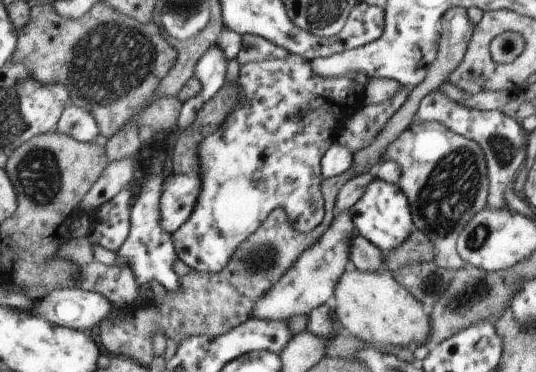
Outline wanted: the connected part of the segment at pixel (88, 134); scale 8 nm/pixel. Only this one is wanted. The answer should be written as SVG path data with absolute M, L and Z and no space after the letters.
M69 104L58 120L58 132L68 134L80 142L96 143L98 134L103 133L92 112Z

